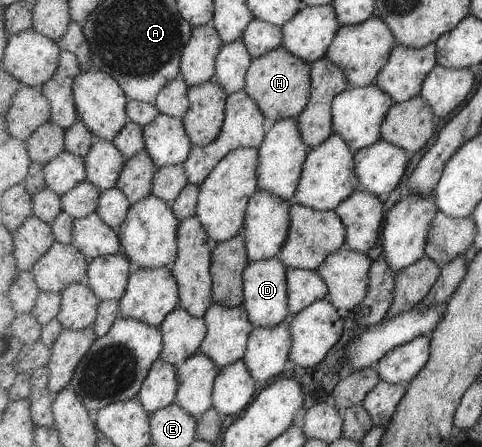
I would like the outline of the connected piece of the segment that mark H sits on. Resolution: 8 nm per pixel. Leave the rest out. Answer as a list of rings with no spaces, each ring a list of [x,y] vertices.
[[[281,46],[254,58],[246,75],[244,90],[259,104],[270,123],[298,118],[309,105],[312,90],[312,64]]]

